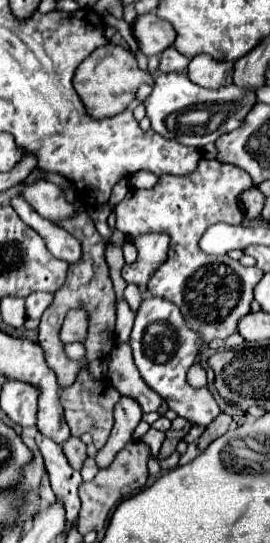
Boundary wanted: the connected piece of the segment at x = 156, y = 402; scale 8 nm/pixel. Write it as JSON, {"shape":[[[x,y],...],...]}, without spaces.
{"shape":[[[117,342],[113,352],[107,356],[109,362],[109,382],[123,394],[139,402],[141,410],[147,412],[157,412],[161,406],[161,398],[149,390],[149,386],[143,382],[143,378],[137,372],[137,366],[133,364],[131,348],[127,342]]]}

